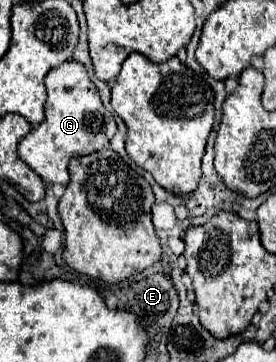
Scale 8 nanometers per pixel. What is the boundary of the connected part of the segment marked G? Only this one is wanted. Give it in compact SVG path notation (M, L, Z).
M69 60L53 68L45 76L45 86L47 86L45 120L19 142L19 158L31 170L35 170L47 184L67 186L69 160L73 156L93 154L105 148L111 136L117 132L117 124L113 120L113 114L103 106L99 90L89 80L87 70L81 62Z

